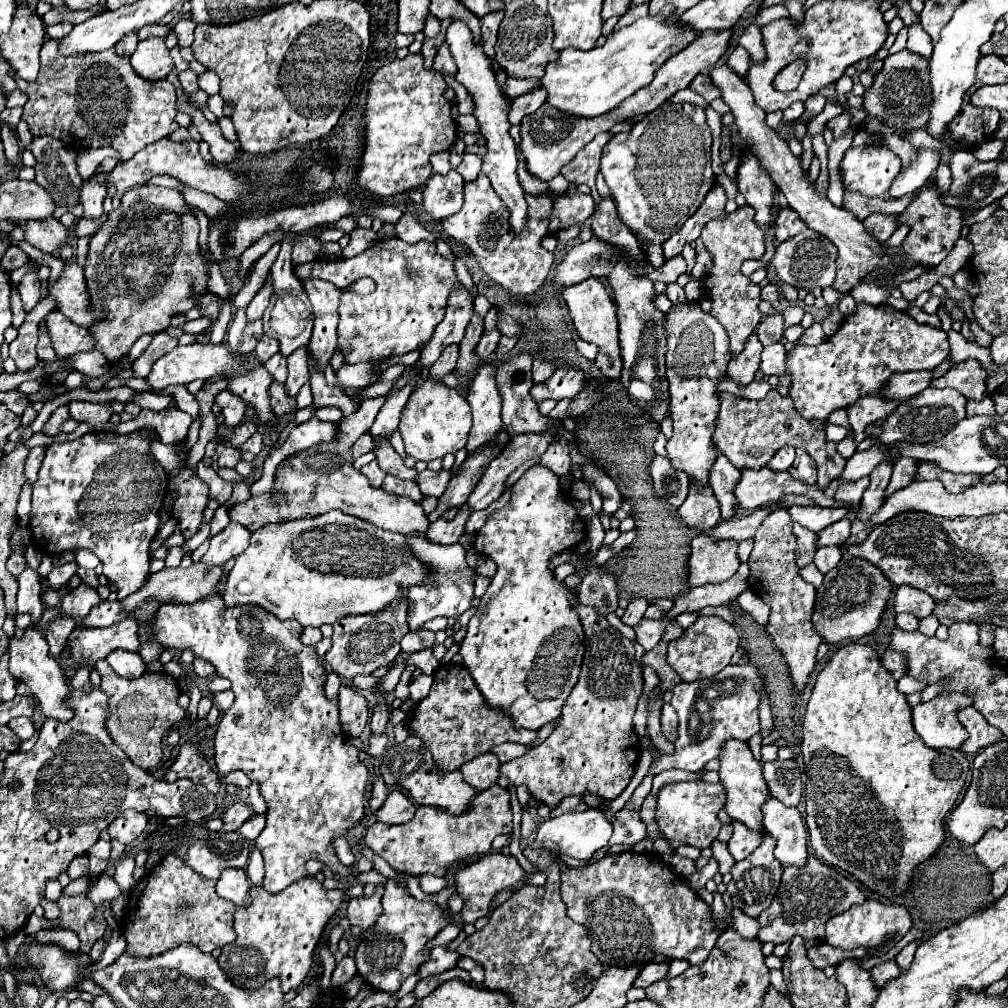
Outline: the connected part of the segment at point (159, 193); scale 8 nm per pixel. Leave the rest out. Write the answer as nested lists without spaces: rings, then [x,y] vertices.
[[[143,184],[127,190],[121,198],[121,206],[113,210],[101,224],[95,236],[91,236],[89,256],[85,264],[85,278],[91,302],[95,310],[103,310],[107,318],[95,328],[97,350],[101,350],[109,362],[117,362],[129,354],[129,348],[141,334],[163,332],[169,320],[177,312],[187,312],[195,306],[191,298],[193,292],[203,292],[207,288],[207,266],[205,258],[199,258],[199,222],[195,214],[187,208],[185,198],[179,190]]]

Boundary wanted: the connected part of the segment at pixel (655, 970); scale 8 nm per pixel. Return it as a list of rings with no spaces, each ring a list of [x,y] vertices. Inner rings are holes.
[[[651,962],[651,964],[647,964],[647,966],[639,972],[639,976],[637,976],[637,980],[633,982],[633,986],[635,986],[635,988],[647,988],[647,986],[651,986],[653,982],[663,980],[665,974],[667,974],[667,970],[669,970],[669,962],[663,962],[663,964]]]

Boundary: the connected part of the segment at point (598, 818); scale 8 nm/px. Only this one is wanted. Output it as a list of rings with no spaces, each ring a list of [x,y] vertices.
[[[587,808],[587,810],[571,810],[571,812],[565,812],[557,818],[549,818],[545,820],[539,830],[537,830],[537,836],[535,840],[539,842],[553,842],[559,846],[559,850],[571,858],[577,858],[577,860],[589,860],[593,852],[597,852],[599,848],[603,848],[609,838],[611,838],[611,824],[607,822],[607,818],[603,818],[603,814],[595,808]]]

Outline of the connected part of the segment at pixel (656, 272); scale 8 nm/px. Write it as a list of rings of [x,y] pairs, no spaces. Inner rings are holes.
[[[679,254],[679,256],[671,258],[671,260],[667,260],[661,268],[649,266],[645,272],[647,272],[645,276],[651,278],[653,282],[675,282],[679,274],[685,274],[685,260]]]

